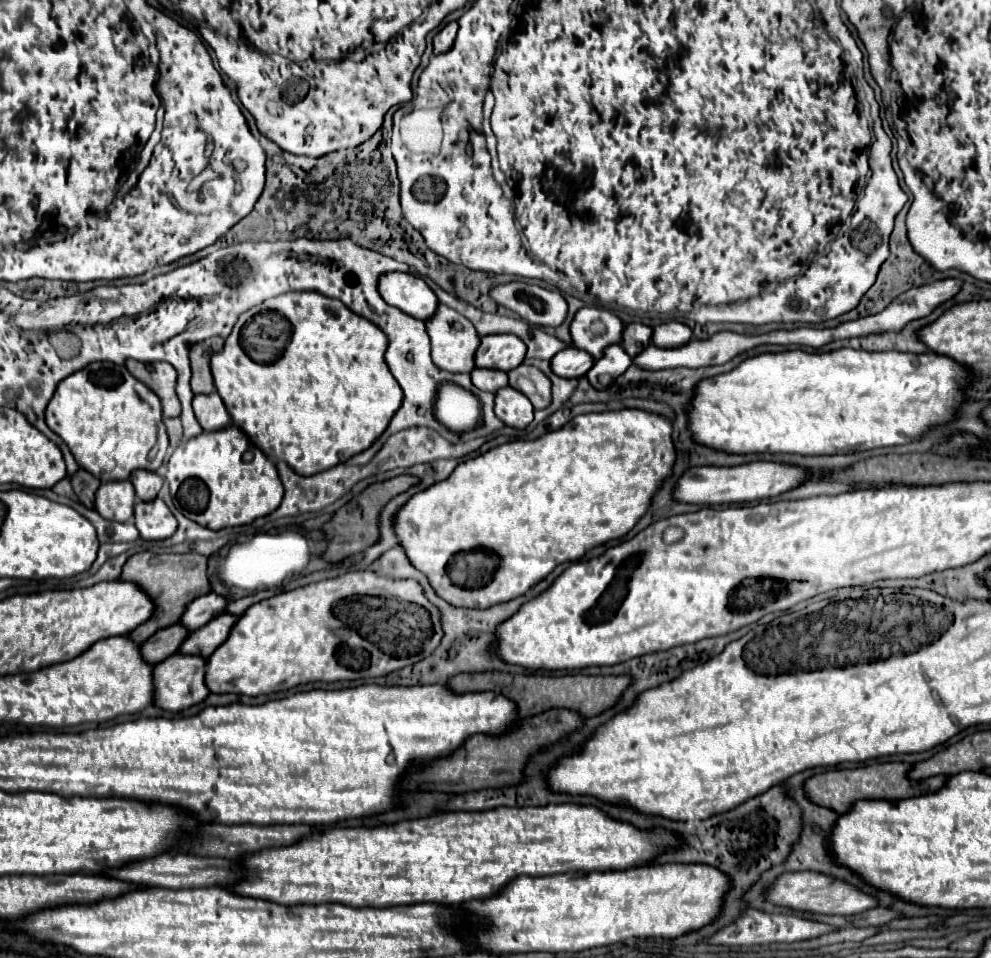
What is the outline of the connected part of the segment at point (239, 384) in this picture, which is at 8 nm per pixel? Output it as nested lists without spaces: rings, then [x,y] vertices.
[[[286,292],[282,296],[270,298],[262,304],[246,310],[238,318],[232,334],[226,338],[224,348],[212,356],[212,376],[214,376],[214,386],[220,394],[220,398],[224,400],[228,414],[232,416],[232,422],[246,432],[246,436],[252,440],[252,444],[256,444],[272,460],[282,460],[282,462],[286,460],[286,464],[298,474],[316,474],[316,472],[328,470],[336,464],[342,464],[342,462],[350,460],[352,456],[360,454],[362,450],[366,450],[386,430],[390,418],[400,408],[404,394],[402,394],[400,384],[392,376],[392,372],[388,372],[388,364],[384,360],[386,348],[388,348],[388,336],[384,336],[384,332],[378,326],[370,324],[370,320],[348,310],[340,300],[328,298],[320,292]]]

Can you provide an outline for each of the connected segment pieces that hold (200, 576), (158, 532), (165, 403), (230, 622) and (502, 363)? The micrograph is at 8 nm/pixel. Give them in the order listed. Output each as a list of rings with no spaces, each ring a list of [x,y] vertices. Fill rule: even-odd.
[[[146,550],[146,552],[134,554],[132,558],[128,558],[128,562],[124,564],[120,580],[128,580],[128,582],[140,584],[148,592],[148,596],[158,604],[158,608],[152,614],[152,618],[148,622],[144,622],[142,626],[138,626],[128,636],[132,640],[136,640],[136,642],[144,642],[156,630],[162,630],[162,628],[168,628],[170,624],[176,624],[180,620],[180,616],[184,614],[184,608],[194,598],[212,592],[212,586],[210,586],[210,580],[208,580],[206,572],[208,572],[208,556],[202,556],[202,554],[196,554],[196,552],[152,554],[152,552]]]
[[[162,498],[152,502],[136,502],[134,524],[144,540],[164,540],[176,532],[176,518]]]
[[[126,360],[126,368],[134,378],[144,382],[150,390],[154,390],[162,402],[162,410],[166,418],[180,416],[180,400],[176,396],[176,370],[168,362],[138,362]]]
[[[228,612],[222,616],[216,616],[206,626],[198,628],[196,632],[190,632],[190,636],[180,646],[180,652],[198,654],[202,658],[212,656],[212,652],[228,638],[228,634],[236,622],[238,622],[238,616],[228,614]]]
[[[512,334],[484,336],[476,350],[476,366],[508,372],[522,364],[524,354],[526,346],[518,336]]]

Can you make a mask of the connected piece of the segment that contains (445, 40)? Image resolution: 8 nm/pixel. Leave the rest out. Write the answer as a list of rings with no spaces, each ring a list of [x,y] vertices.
[[[458,22],[446,24],[446,26],[434,36],[434,54],[442,54],[442,52],[446,52],[448,48],[452,48],[452,44],[454,44],[454,40],[456,40],[456,34],[458,34]]]

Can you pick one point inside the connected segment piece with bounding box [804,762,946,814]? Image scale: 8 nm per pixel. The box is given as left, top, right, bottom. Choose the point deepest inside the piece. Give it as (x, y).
(838, 789)

